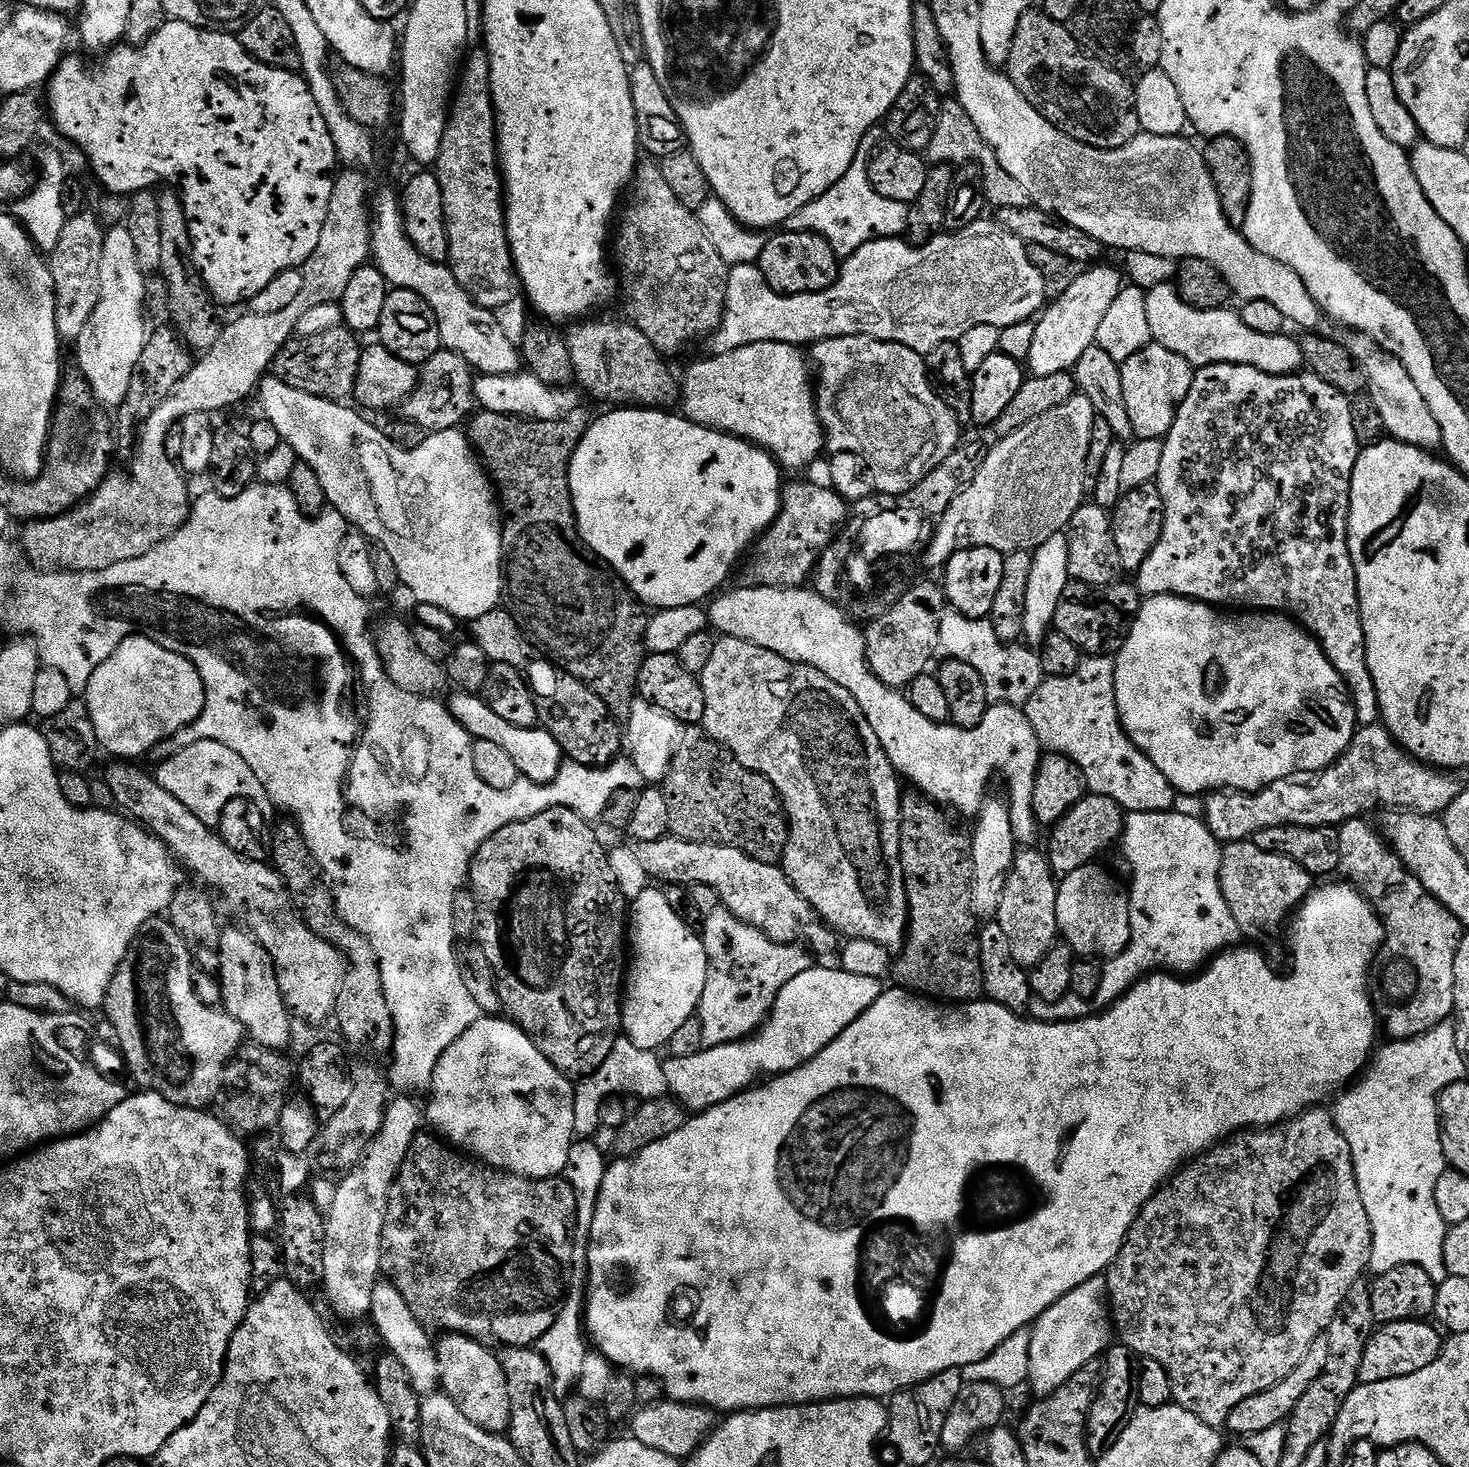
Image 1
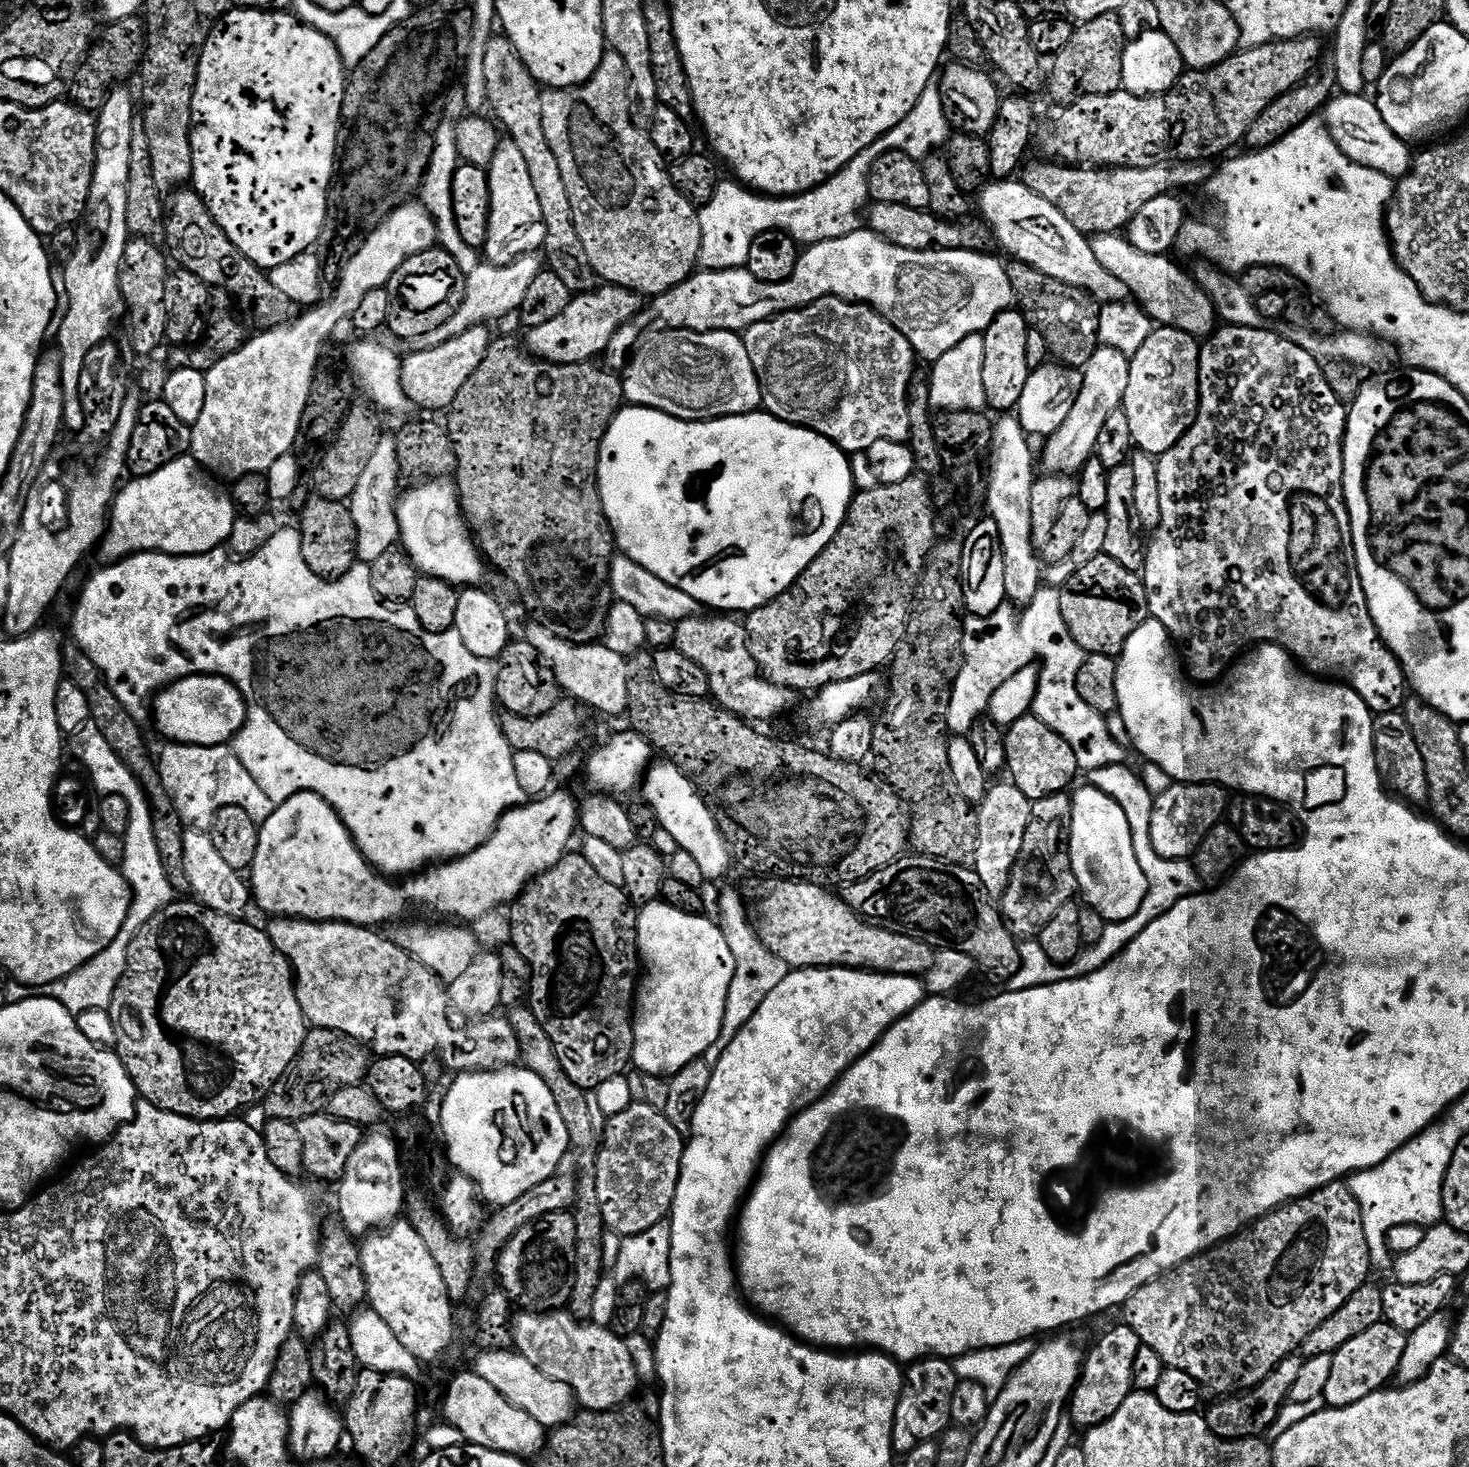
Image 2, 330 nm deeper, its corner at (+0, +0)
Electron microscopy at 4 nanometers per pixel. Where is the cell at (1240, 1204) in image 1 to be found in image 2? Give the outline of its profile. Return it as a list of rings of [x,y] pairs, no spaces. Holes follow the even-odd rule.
[[[1347,1183],[1327,1184],[1300,1200],[1291,1200],[1289,1204],[1283,1204],[1282,1207],[1267,1212],[1239,1234],[1222,1241],[1221,1244],[1215,1244],[1212,1248],[1204,1249],[1194,1258],[1182,1262],[1177,1268],[1172,1268],[1158,1279],[1144,1284],[1123,1304],[1122,1320],[1130,1326],[1130,1330],[1134,1330],[1134,1334],[1138,1334],[1143,1347],[1155,1350],[1164,1365],[1186,1370],[1186,1374],[1190,1374],[1190,1378],[1194,1378],[1194,1382],[1198,1382],[1205,1393],[1213,1392],[1216,1395],[1213,1397],[1227,1398],[1258,1386],[1258,1382],[1262,1382],[1262,1378],[1266,1378],[1274,1370],[1274,1366],[1278,1366],[1278,1362],[1282,1362],[1287,1356],[1297,1355],[1307,1336],[1313,1330],[1318,1330],[1318,1326],[1322,1326],[1322,1322],[1326,1322],[1326,1318],[1330,1318],[1330,1314],[1334,1314],[1334,1310],[1338,1310],[1338,1306],[1342,1306],[1342,1302],[1346,1302],[1346,1298],[1350,1298],[1350,1294],[1354,1294],[1358,1286],[1366,1283],[1371,1268],[1372,1259],[1366,1246],[1366,1230],[1362,1226],[1358,1198],[1354,1198]]]

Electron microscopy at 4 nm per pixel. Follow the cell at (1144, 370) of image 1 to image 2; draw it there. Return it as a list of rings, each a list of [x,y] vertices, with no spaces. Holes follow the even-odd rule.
[[[1153,327],[1146,342],[1130,357],[1130,382],[1122,405],[1130,421],[1132,443],[1147,456],[1161,457],[1190,430],[1200,409],[1201,341],[1177,328]]]

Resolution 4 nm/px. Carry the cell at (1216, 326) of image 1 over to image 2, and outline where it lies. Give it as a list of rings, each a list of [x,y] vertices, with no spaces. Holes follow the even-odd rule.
[[[1105,234],[1092,240],[1094,258],[1128,288],[1128,295],[1149,319],[1160,326],[1177,328],[1197,338],[1213,335],[1218,324],[1216,308],[1191,275],[1188,276],[1167,255],[1138,250],[1120,234]]]

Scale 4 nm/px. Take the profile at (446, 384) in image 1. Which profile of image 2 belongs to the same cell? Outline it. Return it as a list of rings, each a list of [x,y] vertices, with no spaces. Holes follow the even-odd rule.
[[[601,285],[590,292],[579,293],[553,320],[527,331],[524,344],[527,351],[540,360],[552,364],[583,364],[605,353],[610,338],[621,325],[629,323],[642,308],[639,293],[622,287]]]

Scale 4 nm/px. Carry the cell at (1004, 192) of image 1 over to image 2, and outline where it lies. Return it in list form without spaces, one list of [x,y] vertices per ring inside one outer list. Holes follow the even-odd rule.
[[[1044,160],[1025,163],[1022,182],[1038,198],[1046,198],[1050,206],[1058,206],[1079,232],[1089,238],[1116,234],[1127,229],[1129,222],[1146,206],[1146,202],[1159,196],[1176,194],[1179,188],[1200,188],[1207,185],[1214,171],[1213,165],[1199,160],[1153,162],[1148,168],[1110,168],[1107,166],[1069,166],[1064,162],[1047,164]]]

